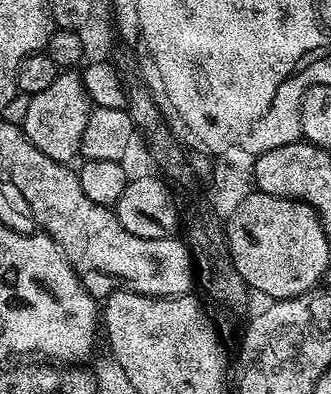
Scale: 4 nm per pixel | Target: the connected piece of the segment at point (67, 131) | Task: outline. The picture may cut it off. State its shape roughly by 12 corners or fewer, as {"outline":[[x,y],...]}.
{"outline":[[74,70],[30,97],[27,138],[69,165],[92,111]]}

